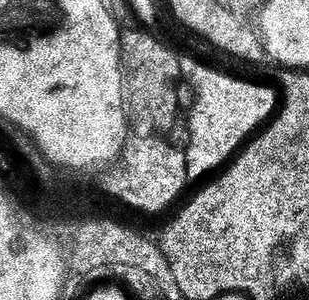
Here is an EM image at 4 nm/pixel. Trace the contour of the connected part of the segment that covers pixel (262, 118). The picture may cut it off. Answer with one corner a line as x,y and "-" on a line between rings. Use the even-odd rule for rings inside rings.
181,57
176,68
192,88
190,118
194,122
201,122
193,126
192,132
196,136
203,136
204,146
201,150
196,146
187,148
186,158
184,154
186,177
192,182
203,181
209,174
215,173
221,164
233,159
245,142
274,116
280,98
275,89
273,91
268,86
238,80
192,58
-
218,150
220,152
212,158
201,156
212,156

